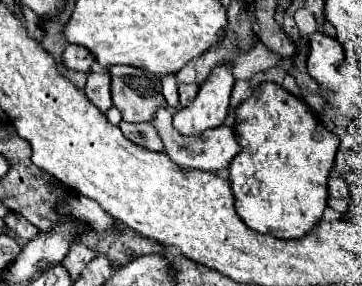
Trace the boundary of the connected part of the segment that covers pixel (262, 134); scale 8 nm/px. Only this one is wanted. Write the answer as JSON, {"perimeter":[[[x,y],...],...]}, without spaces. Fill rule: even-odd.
{"perimeter":[[[260,83],[254,89],[254,95],[236,107],[234,131],[242,149],[228,167],[228,179],[236,197],[238,215],[250,229],[258,233],[268,233],[278,239],[300,239],[322,219],[328,197],[326,181],[334,167],[338,137],[318,123],[316,115],[310,111],[304,99],[294,97],[276,83]]]}

